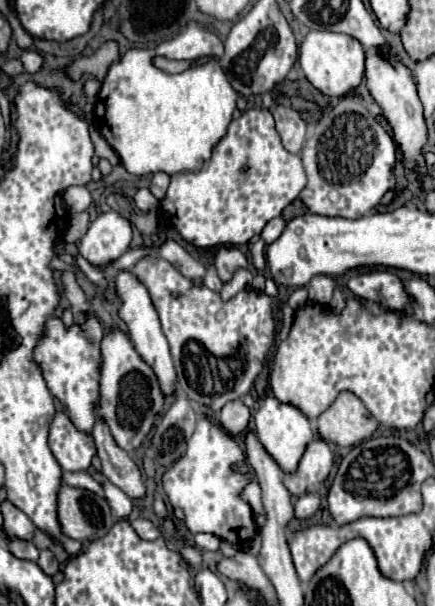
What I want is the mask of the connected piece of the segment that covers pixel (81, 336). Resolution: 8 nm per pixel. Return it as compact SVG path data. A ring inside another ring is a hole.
M91 313L85 325L73 325L71 329L63 327L61 319L51 319L47 323L47 335L35 347L35 361L43 367L43 377L47 379L49 391L61 399L81 431L91 431L91 419L95 419L93 403L99 397L99 341L103 329L97 317Z

